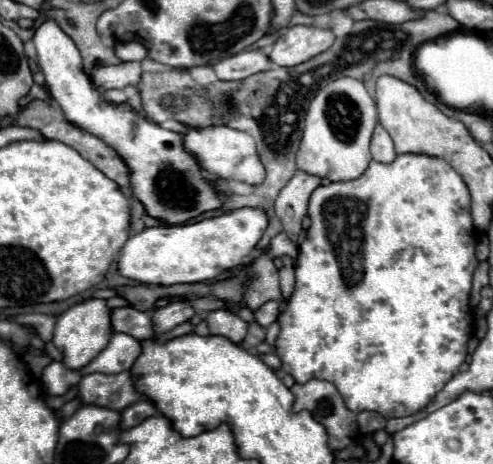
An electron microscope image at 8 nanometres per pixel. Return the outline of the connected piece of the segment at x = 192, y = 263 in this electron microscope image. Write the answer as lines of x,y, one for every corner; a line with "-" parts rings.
237,208
221,216
185,222
177,226
155,226
131,236
121,248
119,274
141,284
197,284
215,280
241,266
267,228
267,214
261,208

